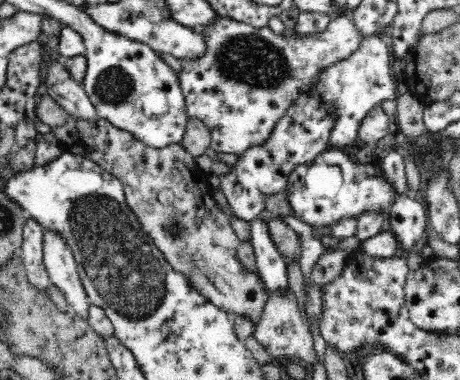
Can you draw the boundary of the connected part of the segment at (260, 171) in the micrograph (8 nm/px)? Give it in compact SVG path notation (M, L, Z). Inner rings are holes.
M316 100L293 103L287 107L267 137L251 143L243 153L237 155L237 161L227 165L227 171L219 176L220 189L227 199L231 216L249 222L267 211L267 197L286 191L290 173L298 165L311 165L321 152L329 149L329 131L331 118Z

